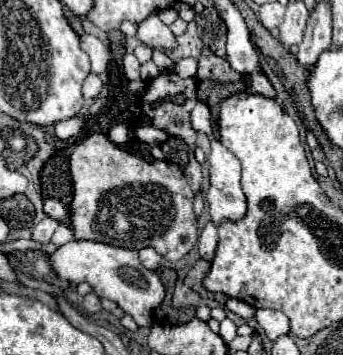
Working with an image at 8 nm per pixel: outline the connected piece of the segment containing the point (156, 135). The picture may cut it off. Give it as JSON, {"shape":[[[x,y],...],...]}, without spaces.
{"shape":[[[141,125],[141,127],[135,129],[135,137],[137,137],[139,141],[147,143],[147,145],[159,145],[159,143],[163,143],[169,135],[167,135],[165,131],[161,131],[161,129],[155,129],[153,125]]]}

